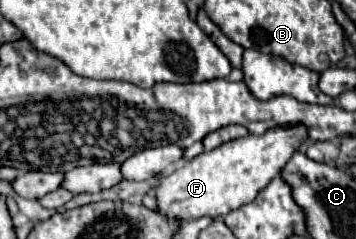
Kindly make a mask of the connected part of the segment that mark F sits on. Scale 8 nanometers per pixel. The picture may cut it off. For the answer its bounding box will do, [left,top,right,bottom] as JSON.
[154,127,306,221]

